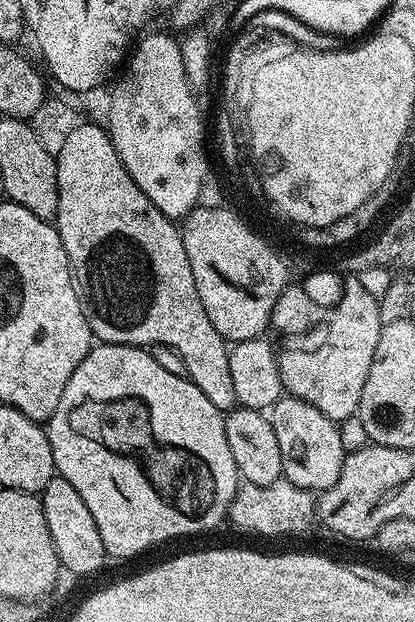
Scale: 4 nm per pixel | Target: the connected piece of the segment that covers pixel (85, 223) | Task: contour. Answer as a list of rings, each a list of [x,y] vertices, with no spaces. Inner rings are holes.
[[[81,121],[77,128],[71,128],[63,136],[60,143],[61,148],[56,148],[55,151],[57,184],[59,185],[59,209],[57,210],[55,226],[63,241],[63,249],[69,258],[69,269],[72,271],[77,285],[77,294],[81,296],[81,308],[94,336],[101,343],[126,343],[129,347],[144,347],[146,349],[155,345],[167,345],[171,349],[175,349],[175,353],[179,353],[179,357],[183,357],[187,378],[201,390],[203,397],[207,397],[207,401],[211,401],[211,405],[215,405],[215,409],[219,409],[223,413],[232,411],[238,406],[238,401],[228,365],[230,348],[227,346],[225,338],[215,329],[215,325],[211,325],[211,321],[203,309],[203,301],[199,301],[199,289],[195,289],[195,277],[191,273],[191,261],[187,261],[187,249],[183,249],[180,226],[159,209],[155,209],[155,205],[151,205],[147,193],[143,193],[143,189],[139,189],[139,185],[135,185],[135,181],[131,177],[131,173],[127,173],[119,153],[115,153],[115,145],[104,126],[92,121]]]

